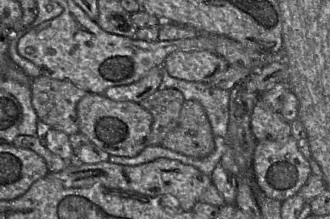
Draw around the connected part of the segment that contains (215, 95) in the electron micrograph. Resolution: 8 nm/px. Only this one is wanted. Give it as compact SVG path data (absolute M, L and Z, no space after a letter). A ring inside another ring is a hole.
M164 69L158 89L173 88L180 91L185 100L199 102L210 121L214 136L225 137L229 123L230 91L208 83L190 82L171 77Z

